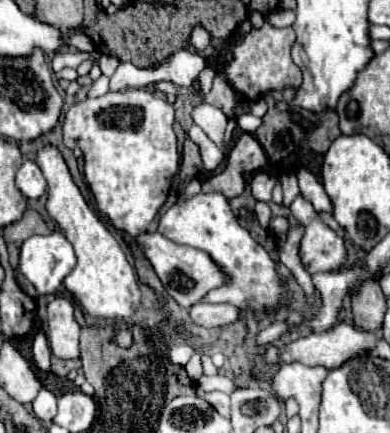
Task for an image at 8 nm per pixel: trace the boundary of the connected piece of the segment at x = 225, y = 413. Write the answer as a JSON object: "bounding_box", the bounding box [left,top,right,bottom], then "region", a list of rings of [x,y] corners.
{"bounding_box":[204,391,230,417],"region":[[[212,391],[212,393],[206,393],[204,399],[206,399],[222,417],[230,417],[230,397],[228,397],[226,393]]]}

